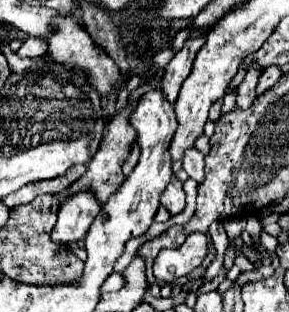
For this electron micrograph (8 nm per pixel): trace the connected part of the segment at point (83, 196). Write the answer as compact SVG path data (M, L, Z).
M81 191L77 195L69 195L59 205L59 219L53 227L53 241L55 243L75 243L85 237L93 219L101 211L101 203L91 191Z

